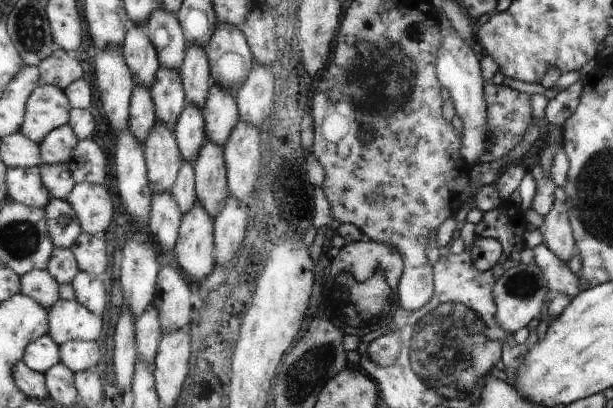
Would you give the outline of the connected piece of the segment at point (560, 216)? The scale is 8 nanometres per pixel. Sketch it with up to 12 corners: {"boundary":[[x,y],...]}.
{"boundary":[[565,191],[538,229],[542,243],[567,264],[575,246]]}

